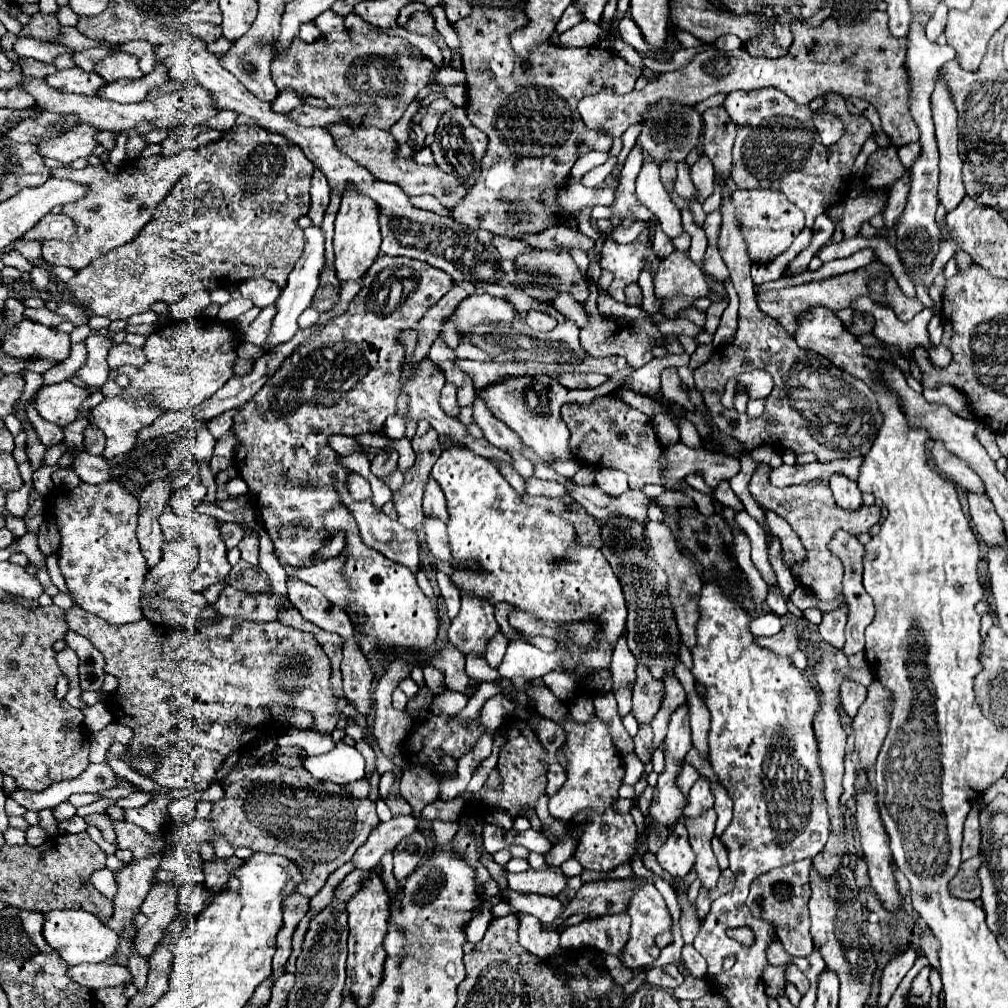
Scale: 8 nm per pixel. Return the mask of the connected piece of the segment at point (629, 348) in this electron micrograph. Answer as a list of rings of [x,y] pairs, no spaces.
[[[620,317],[620,319],[590,319],[590,323],[580,329],[580,341],[588,355],[592,355],[592,357],[622,355],[628,359],[628,363],[634,369],[638,369],[654,359],[654,355],[650,353],[650,349],[654,347],[654,343],[650,343],[650,337],[660,337],[660,333],[656,331],[656,327],[652,325],[650,319],[640,319],[640,321],[628,321],[624,317]]]

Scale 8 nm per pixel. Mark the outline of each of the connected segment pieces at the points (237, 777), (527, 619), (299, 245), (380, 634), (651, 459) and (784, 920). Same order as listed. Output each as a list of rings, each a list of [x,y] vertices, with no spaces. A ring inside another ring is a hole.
[[[284,765],[246,767],[240,773],[230,773],[226,777],[224,791],[226,797],[212,805],[212,813],[206,819],[192,819],[188,825],[182,825],[182,827],[190,827],[188,837],[206,839],[210,825],[214,825],[222,835],[228,837],[228,841],[234,847],[250,847],[252,851],[278,853],[278,855],[286,855],[288,859],[294,859],[306,875],[306,883],[302,883],[298,891],[308,899],[312,899],[324,887],[332,871],[336,871],[338,867],[342,867],[346,861],[352,859],[354,851],[362,843],[366,843],[370,831],[380,823],[376,817],[374,801],[354,799],[342,785],[320,783],[304,767],[302,769],[292,769]]]
[[[450,443],[442,451],[442,455],[438,457],[438,461],[432,467],[432,479],[438,481],[438,485],[442,487],[444,495],[446,495],[446,501],[448,501],[448,513],[450,513],[448,537],[450,537],[450,547],[454,553],[452,567],[456,569],[456,573],[452,575],[452,581],[460,587],[460,591],[472,591],[474,595],[488,597],[490,603],[508,601],[508,603],[516,605],[518,613],[510,615],[510,625],[516,627],[518,631],[522,631],[524,635],[544,635],[544,637],[554,637],[558,641],[564,641],[572,649],[574,659],[562,659],[558,669],[570,673],[578,681],[578,687],[580,687],[580,679],[584,677],[584,673],[588,673],[592,669],[608,667],[612,649],[626,627],[628,611],[626,611],[626,599],[624,599],[620,579],[614,575],[614,571],[612,571],[610,563],[606,561],[606,557],[602,555],[602,551],[576,549],[572,545],[576,531],[568,521],[552,515],[550,511],[546,511],[538,505],[534,505],[534,507],[526,505],[516,495],[512,485],[504,479],[504,475],[488,459],[474,455],[464,445]],[[464,559],[476,559],[482,567],[482,573],[472,573],[468,569],[462,569],[460,561],[464,561]],[[588,615],[594,615],[598,619],[598,623],[602,625],[600,643],[594,647],[578,647],[564,633],[560,633],[556,629],[558,623],[570,623],[570,621],[576,621],[576,619],[582,619]]]
[[[234,125],[232,129],[224,131],[222,137],[218,141],[212,141],[208,145],[200,145],[198,149],[192,151],[192,169],[182,175],[182,179],[178,179],[178,183],[170,189],[170,193],[166,195],[166,199],[162,199],[162,203],[158,203],[158,207],[154,209],[154,215],[150,219],[150,223],[146,223],[146,227],[138,233],[136,239],[132,239],[130,243],[94,259],[90,265],[86,265],[84,269],[80,269],[68,283],[68,291],[76,297],[76,301],[88,309],[88,313],[92,315],[102,315],[102,317],[108,317],[110,321],[114,319],[128,319],[132,315],[138,315],[138,313],[146,313],[150,311],[150,307],[158,301],[164,301],[168,305],[172,303],[178,303],[182,297],[190,295],[190,293],[196,293],[196,291],[212,291],[212,289],[218,289],[218,287],[224,287],[228,289],[230,285],[236,285],[244,279],[250,279],[250,277],[266,277],[270,281],[274,281],[280,289],[286,287],[286,275],[292,271],[294,263],[298,261],[298,257],[302,255],[302,249],[304,249],[304,231],[302,227],[298,227],[298,219],[302,215],[308,213],[308,207],[310,207],[310,177],[312,177],[312,171],[314,171],[314,165],[310,163],[310,159],[306,159],[306,155],[302,153],[300,147],[294,147],[294,143],[290,143],[286,137],[282,135],[274,135],[274,133],[268,133],[266,129],[262,127],[252,127],[252,125]]]
[[[334,507],[332,513],[324,517],[322,525],[332,537],[338,531],[346,533],[346,549],[348,549],[348,561],[346,561],[346,577],[352,585],[352,593],[348,597],[350,601],[350,617],[354,625],[360,625],[362,631],[372,637],[382,649],[412,649],[412,651],[426,651],[438,633],[438,615],[434,611],[434,603],[430,597],[424,595],[424,591],[418,587],[416,575],[402,567],[400,563],[394,563],[386,559],[382,553],[366,547],[358,535],[358,525],[354,517],[348,515],[346,507]]]
[[[606,395],[606,397],[596,397],[590,405],[582,405],[582,403],[564,405],[562,407],[562,421],[570,429],[570,449],[574,451],[574,459],[576,459],[576,453],[580,453],[582,463],[590,465],[592,469],[624,471],[628,475],[630,489],[642,489],[644,485],[650,485],[650,483],[662,483],[664,471],[660,465],[660,457],[664,453],[664,447],[662,447],[662,443],[658,443],[658,437],[652,429],[652,419],[646,417],[644,413],[640,413],[638,409],[622,403],[620,399]]]
[[[802,859],[796,863],[790,863],[786,867],[768,871],[760,877],[756,877],[750,885],[750,895],[746,899],[748,909],[754,917],[772,921],[776,925],[776,933],[792,957],[802,957],[812,951],[812,939],[810,939],[810,915],[808,915],[808,899],[810,899],[810,885],[808,885],[808,873],[810,873],[810,859]]]

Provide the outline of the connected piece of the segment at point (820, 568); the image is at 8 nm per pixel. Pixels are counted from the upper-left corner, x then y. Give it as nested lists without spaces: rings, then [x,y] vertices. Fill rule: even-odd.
[[[758,463],[756,471],[750,479],[750,493],[752,497],[768,511],[774,511],[782,519],[790,523],[794,533],[800,537],[802,545],[806,547],[806,559],[802,559],[802,567],[794,567],[794,577],[798,579],[800,587],[804,587],[808,593],[816,595],[820,601],[834,601],[842,597],[842,577],[844,577],[844,565],[838,557],[834,557],[828,551],[828,541],[832,539],[834,531],[844,529],[848,533],[868,533],[868,529],[878,523],[880,519],[880,507],[862,507],[858,511],[846,511],[840,509],[832,497],[832,491],[824,483],[802,483],[794,487],[774,487],[770,483],[770,471],[772,467],[766,463]]]

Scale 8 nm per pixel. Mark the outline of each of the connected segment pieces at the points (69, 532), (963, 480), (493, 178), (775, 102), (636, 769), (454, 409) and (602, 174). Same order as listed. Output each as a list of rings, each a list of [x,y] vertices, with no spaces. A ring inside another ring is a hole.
[[[116,481],[100,485],[80,483],[68,491],[50,491],[46,495],[46,511],[60,531],[58,565],[74,603],[112,625],[140,619],[140,589],[150,567],[134,533],[138,515],[136,497]]]
[[[940,441],[934,443],[932,447],[932,457],[942,475],[946,475],[952,483],[958,487],[970,491],[970,493],[984,493],[984,483],[982,479],[956,455],[948,453]]]
[[[478,5],[474,7],[472,15],[468,15],[466,19],[460,19],[456,23],[450,23],[452,29],[456,31],[458,35],[458,41],[460,41],[460,51],[462,51],[462,59],[464,59],[464,73],[466,73],[466,113],[468,113],[468,119],[480,129],[484,131],[488,137],[490,137],[490,145],[488,145],[488,151],[482,159],[482,171],[480,171],[480,177],[478,181],[474,183],[474,187],[468,191],[466,199],[462,199],[462,203],[458,203],[458,207],[450,209],[452,213],[452,219],[470,227],[470,229],[486,229],[486,231],[492,231],[494,235],[502,235],[502,237],[508,237],[512,241],[522,241],[522,235],[526,233],[538,233],[538,231],[546,231],[550,225],[564,225],[564,227],[576,227],[578,225],[578,219],[574,213],[566,213],[558,203],[556,203],[556,197],[558,197],[558,191],[562,189],[562,185],[568,183],[570,179],[570,169],[572,165],[576,163],[576,159],[588,151],[610,151],[612,147],[612,141],[614,137],[606,135],[604,131],[594,131],[594,129],[588,129],[584,127],[582,123],[582,117],[578,115],[578,101],[586,95],[594,95],[594,93],[618,93],[618,95],[624,95],[624,93],[630,93],[634,89],[634,83],[636,79],[640,77],[640,73],[634,73],[634,69],[622,59],[618,57],[614,51],[610,49],[602,49],[598,45],[586,45],[586,47],[562,47],[562,45],[552,45],[552,43],[538,43],[530,55],[528,55],[528,67],[524,67],[524,61],[514,53],[514,49],[510,47],[510,35],[518,29],[524,29],[526,27],[526,13],[522,9],[492,9],[492,7],[484,7],[484,5]],[[506,61],[514,61],[514,69],[510,75],[504,75],[504,65]]]
[[[764,87],[750,93],[732,91],[722,103],[738,131],[732,165],[732,179],[738,189],[782,191],[790,203],[804,211],[806,227],[812,227],[814,219],[826,213],[834,203],[840,205],[846,201],[852,165],[864,141],[872,135],[870,121],[864,115],[852,115],[840,95],[830,93],[824,99],[822,109],[830,111],[844,123],[844,135],[834,143],[834,147],[826,147],[818,139],[818,131],[812,121],[814,111],[810,107],[798,107],[778,89]]]
[[[630,753],[630,755],[624,757],[624,765],[626,765],[624,783],[626,783],[626,785],[634,785],[634,783],[640,779],[642,771],[644,771],[644,763],[640,763],[640,761],[634,757],[634,753]]]
[[[450,383],[444,385],[442,389],[442,397],[440,397],[440,407],[446,411],[446,415],[450,417],[456,417],[460,413],[460,407],[458,407],[458,389]]]
[[[610,157],[604,165],[588,171],[588,173],[582,177],[582,185],[586,185],[586,187],[596,187],[596,185],[600,185],[600,183],[614,171],[616,165],[618,165],[618,157]]]

